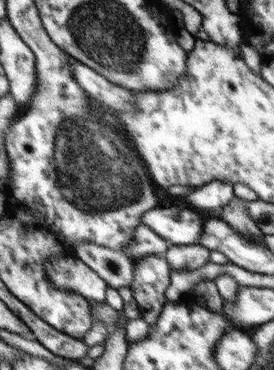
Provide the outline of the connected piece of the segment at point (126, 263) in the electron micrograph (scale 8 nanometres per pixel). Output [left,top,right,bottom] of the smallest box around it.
[75,242,135,287]

